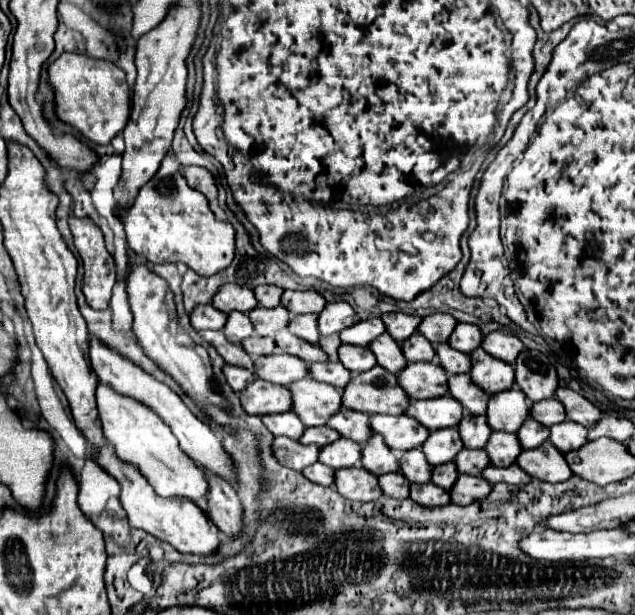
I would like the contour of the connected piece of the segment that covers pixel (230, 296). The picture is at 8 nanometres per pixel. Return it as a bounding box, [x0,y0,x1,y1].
[212,284,258,312]

